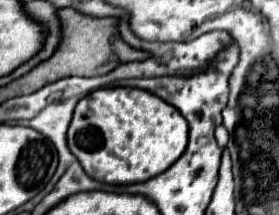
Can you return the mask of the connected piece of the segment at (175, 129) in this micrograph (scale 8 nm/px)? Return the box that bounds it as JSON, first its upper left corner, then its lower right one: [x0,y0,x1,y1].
[67,88,187,184]

